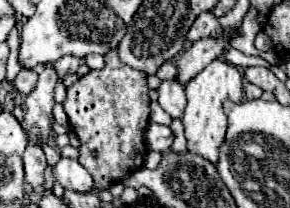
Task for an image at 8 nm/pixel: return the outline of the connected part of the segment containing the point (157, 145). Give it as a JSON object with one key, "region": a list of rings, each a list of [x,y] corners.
{"region":[[[150,123],[146,127],[146,133],[144,133],[144,139],[146,139],[146,145],[150,151],[168,151],[172,147],[172,141],[174,141],[174,133],[170,127],[166,125],[158,125],[158,123]]]}

